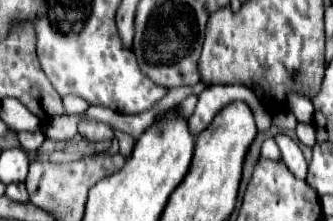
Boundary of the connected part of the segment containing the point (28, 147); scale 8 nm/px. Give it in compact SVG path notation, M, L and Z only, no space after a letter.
M22 131L17 134L21 148L26 151L36 151L39 149L39 145L46 139L45 134L40 131L27 132Z

